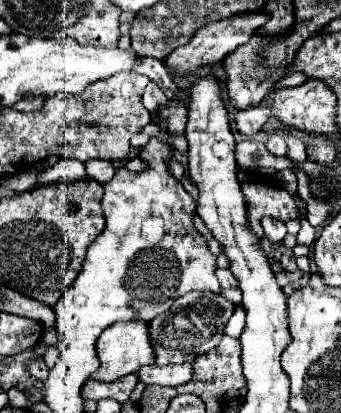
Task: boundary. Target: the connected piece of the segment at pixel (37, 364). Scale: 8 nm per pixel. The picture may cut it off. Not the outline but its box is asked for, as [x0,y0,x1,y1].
[26,358,48,380]

